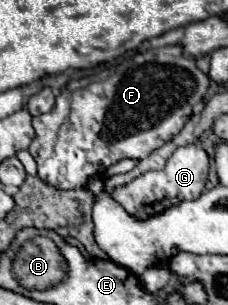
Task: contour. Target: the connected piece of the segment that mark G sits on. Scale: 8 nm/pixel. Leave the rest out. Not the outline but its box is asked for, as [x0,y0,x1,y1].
[113,145,209,217]

